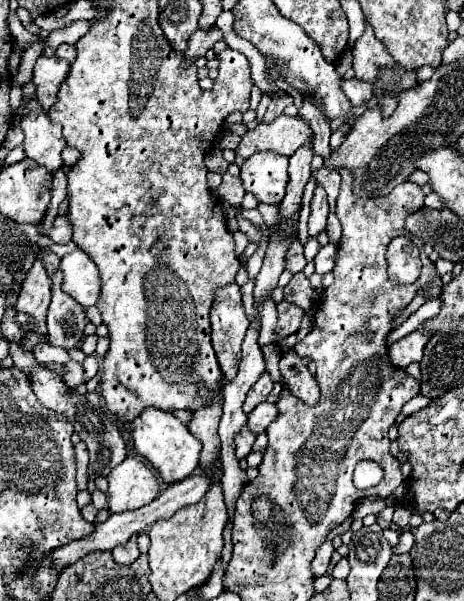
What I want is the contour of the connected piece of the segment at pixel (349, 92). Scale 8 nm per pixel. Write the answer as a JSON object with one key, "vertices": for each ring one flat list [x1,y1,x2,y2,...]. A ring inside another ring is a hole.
{"vertices":[[342,79,340,87,352,105,366,105,372,99,372,91,374,91,372,83,366,83,360,79,350,79,350,81]]}

